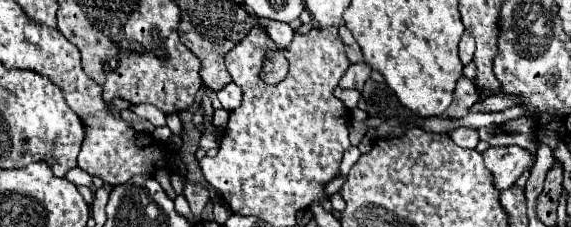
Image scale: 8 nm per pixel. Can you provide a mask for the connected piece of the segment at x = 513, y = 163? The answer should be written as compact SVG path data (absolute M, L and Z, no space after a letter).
M518 145L510 147L490 147L484 153L484 165L494 175L498 189L508 189L514 181L534 165L534 155Z

